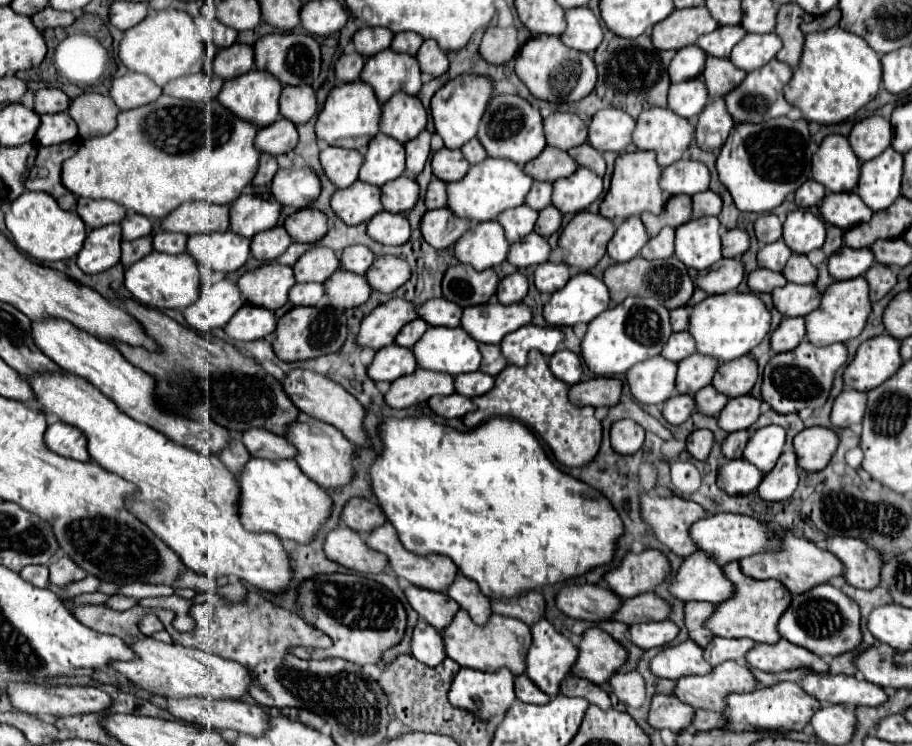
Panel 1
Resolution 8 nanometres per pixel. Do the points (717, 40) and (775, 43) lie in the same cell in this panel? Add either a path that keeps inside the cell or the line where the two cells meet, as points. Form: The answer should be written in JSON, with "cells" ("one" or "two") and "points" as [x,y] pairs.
{"cells":"two","points":[[729,59],[729,56],[731,55],[733,48],[739,42],[741,42],[741,40],[743,40],[743,38],[745,38],[745,36],[748,33]]}

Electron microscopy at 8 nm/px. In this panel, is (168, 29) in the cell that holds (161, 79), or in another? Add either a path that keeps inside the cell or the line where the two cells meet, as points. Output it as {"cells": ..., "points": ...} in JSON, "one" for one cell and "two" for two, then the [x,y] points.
{"cells":"one","points":[[174,54]]}

